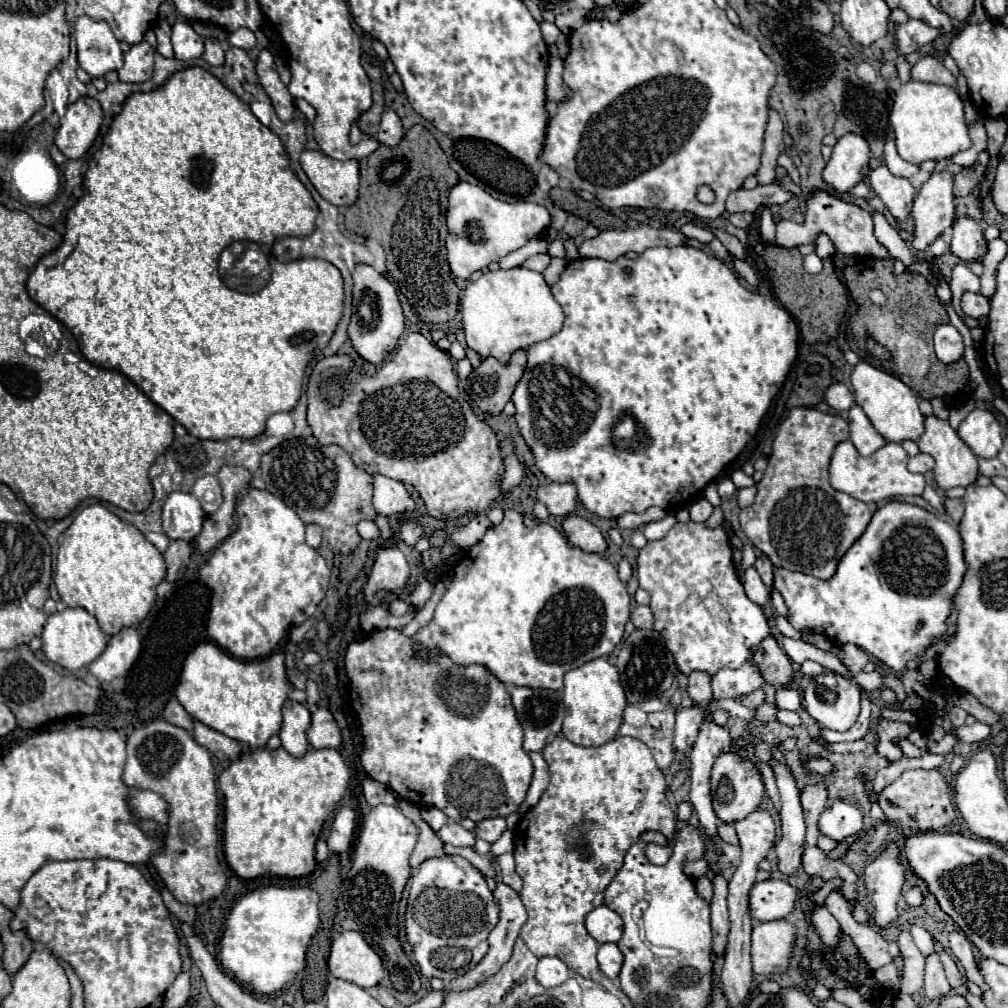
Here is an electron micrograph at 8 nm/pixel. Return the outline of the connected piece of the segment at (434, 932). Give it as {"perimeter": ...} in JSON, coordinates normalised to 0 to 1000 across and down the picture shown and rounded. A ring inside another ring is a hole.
{"perimeter":[[[441,848],[420,854],[408,868],[402,920],[414,957],[422,969],[436,969],[441,975],[469,961],[483,945],[483,928],[495,914],[495,898],[485,884],[481,870],[459,850]],[[455,939],[459,943],[434,943]]]}

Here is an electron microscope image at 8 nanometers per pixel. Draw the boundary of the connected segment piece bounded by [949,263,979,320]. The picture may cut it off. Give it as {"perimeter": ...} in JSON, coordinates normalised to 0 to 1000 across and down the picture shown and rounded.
{"perimeter":[[[949,261],[945,265],[945,273],[943,273],[943,279],[941,279],[941,285],[943,285],[943,291],[945,291],[945,305],[949,313],[956,317],[957,312],[952,305],[953,293],[957,289],[965,289],[969,291],[971,289],[971,275],[963,271],[961,263],[959,261]]]}

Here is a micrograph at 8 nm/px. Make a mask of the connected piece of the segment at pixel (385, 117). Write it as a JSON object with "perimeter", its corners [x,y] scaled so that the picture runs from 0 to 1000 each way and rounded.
{"perimeter":[[[384,108],[378,114],[378,126],[374,132],[374,140],[376,140],[376,144],[382,144],[382,146],[394,146],[398,136],[400,136],[398,118],[392,114],[392,110]]]}

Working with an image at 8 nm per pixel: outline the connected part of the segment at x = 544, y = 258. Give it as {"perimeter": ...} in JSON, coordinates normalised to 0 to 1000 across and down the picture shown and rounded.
{"perimeter":[[[539,251],[539,253],[529,253],[529,255],[525,255],[517,265],[523,265],[523,267],[527,267],[527,269],[539,269],[543,263],[545,263],[545,253],[543,251]]]}

